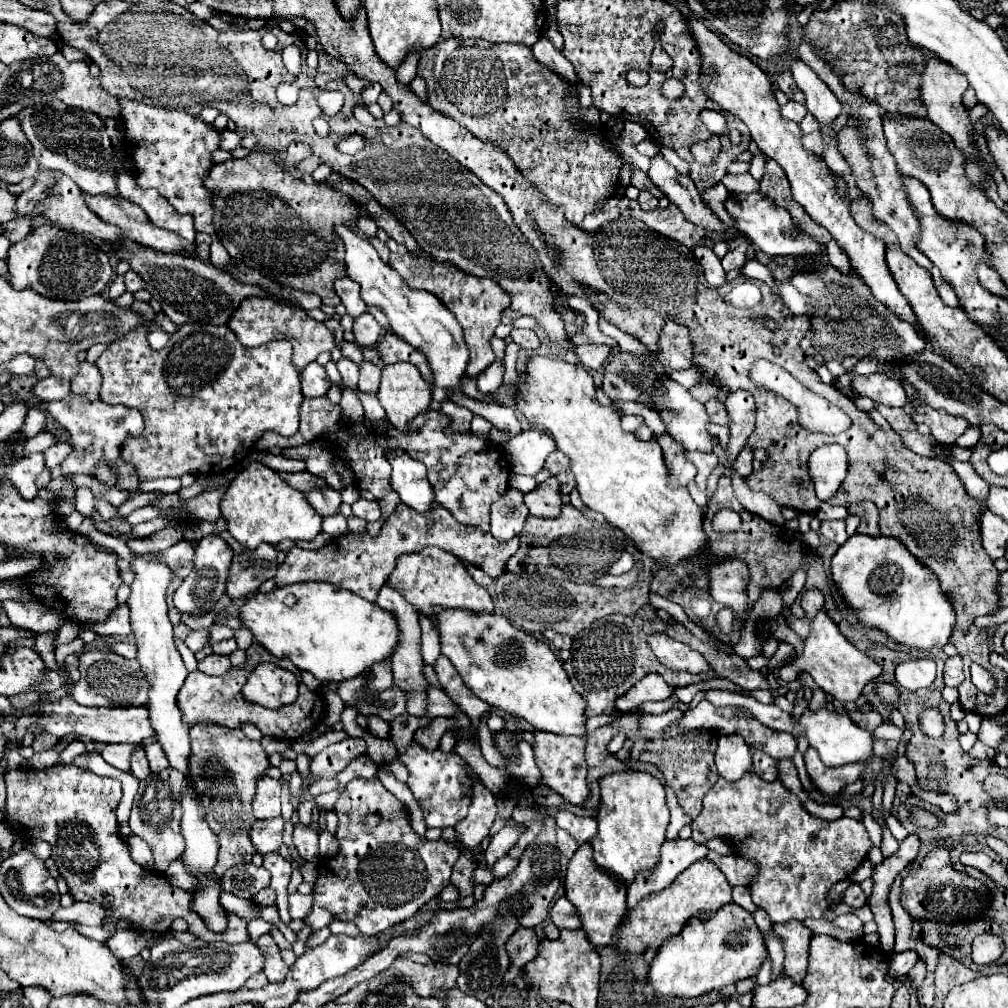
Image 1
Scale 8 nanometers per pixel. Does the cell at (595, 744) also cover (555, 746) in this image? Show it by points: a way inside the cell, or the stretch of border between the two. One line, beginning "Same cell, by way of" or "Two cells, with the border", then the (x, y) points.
Two cells, with the border (585, 738), (585, 758), (588, 762), (587, 782), (588, 787), (591, 789), (591, 797), (589, 798), (589, 801), (586, 801), (585, 807)

